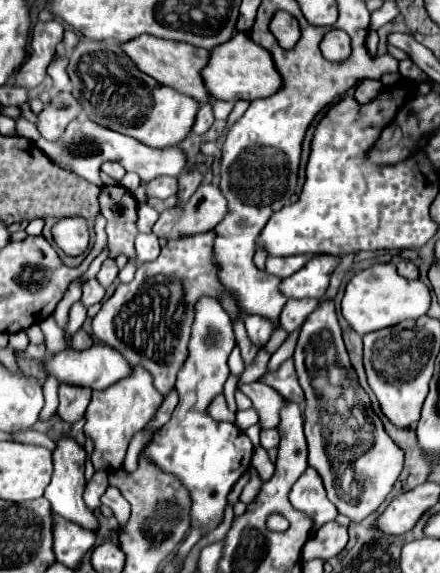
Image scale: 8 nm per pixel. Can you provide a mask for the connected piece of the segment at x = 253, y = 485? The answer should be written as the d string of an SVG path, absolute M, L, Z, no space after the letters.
M251 468L249 474L251 474L251 480L245 484L245 488L243 488L243 492L241 492L241 498L239 498L239 500L245 502L245 504L253 502L253 498L259 494L259 490L261 490L261 486L263 486L263 480L259 478L259 474L257 474L255 468Z

